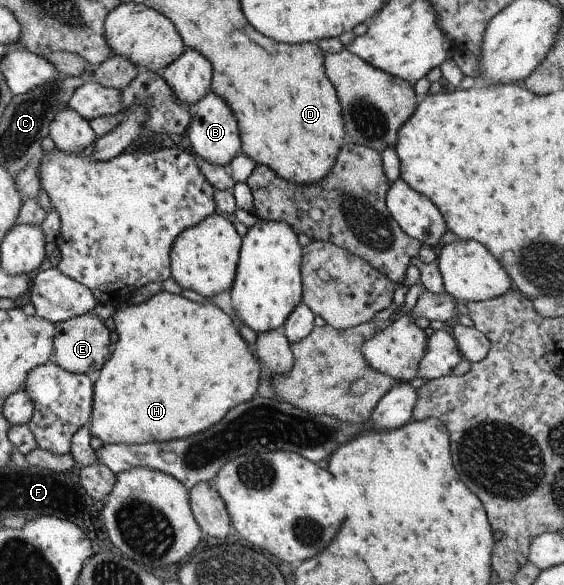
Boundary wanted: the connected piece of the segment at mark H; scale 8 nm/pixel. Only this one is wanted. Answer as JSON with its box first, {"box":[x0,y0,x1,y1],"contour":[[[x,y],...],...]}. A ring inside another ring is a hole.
{"box":[89,289,261,445],"contour":[[[163,289],[150,300],[147,300],[147,302],[136,306],[128,305],[128,302],[124,299],[121,305],[116,306],[116,312],[112,317],[113,324],[115,324],[115,332],[117,332],[119,338],[115,342],[112,358],[105,362],[105,367],[101,370],[101,376],[97,380],[95,401],[93,402],[93,417],[89,424],[91,436],[101,439],[103,444],[141,445],[189,438],[195,436],[195,434],[205,432],[207,428],[215,426],[215,424],[219,424],[223,420],[223,416],[229,410],[232,410],[233,407],[240,406],[257,396],[261,364],[250,352],[249,344],[237,332],[235,322],[219,306],[216,306],[213,301],[199,304],[199,302],[193,302],[183,296],[166,292]]]}

